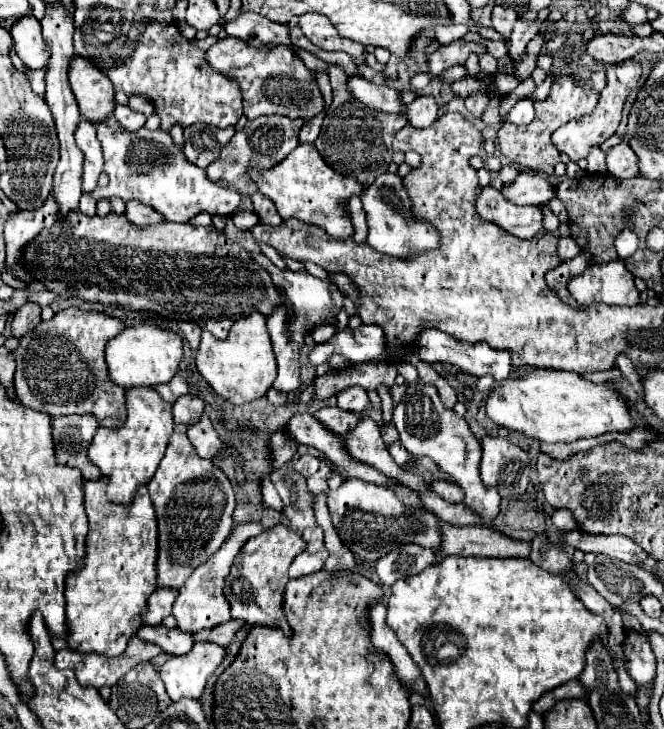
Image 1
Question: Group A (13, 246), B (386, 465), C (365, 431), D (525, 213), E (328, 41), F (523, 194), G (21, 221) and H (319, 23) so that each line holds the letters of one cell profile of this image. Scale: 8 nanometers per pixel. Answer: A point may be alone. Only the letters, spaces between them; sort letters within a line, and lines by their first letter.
A G
B C
D
E H
F

